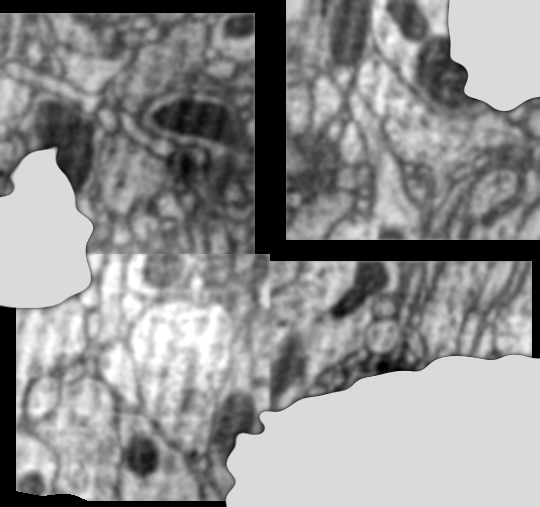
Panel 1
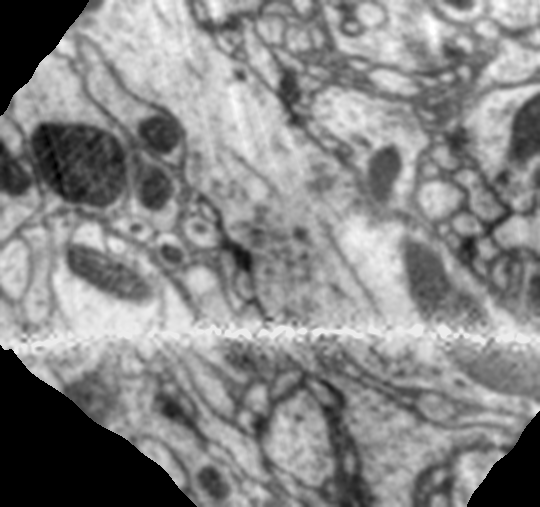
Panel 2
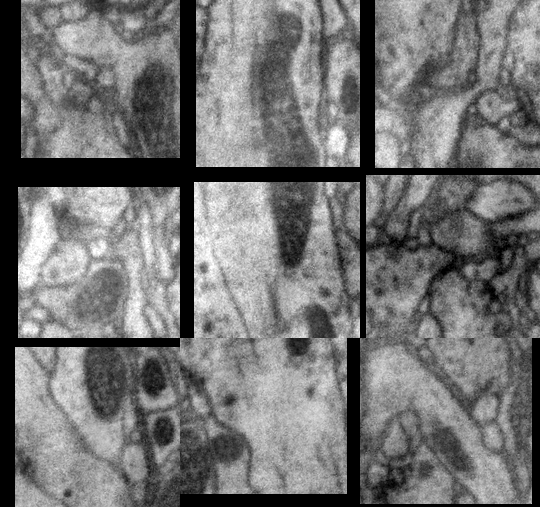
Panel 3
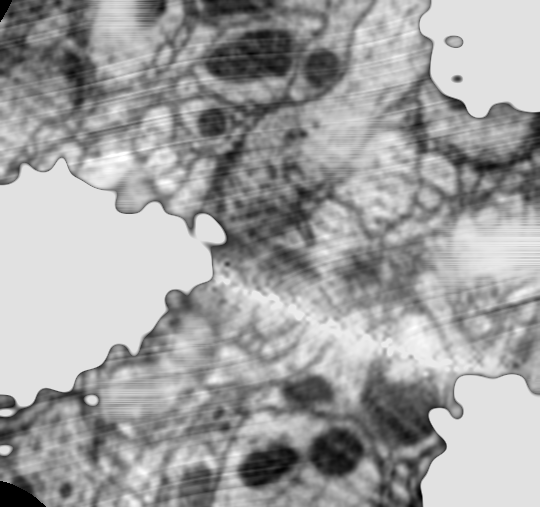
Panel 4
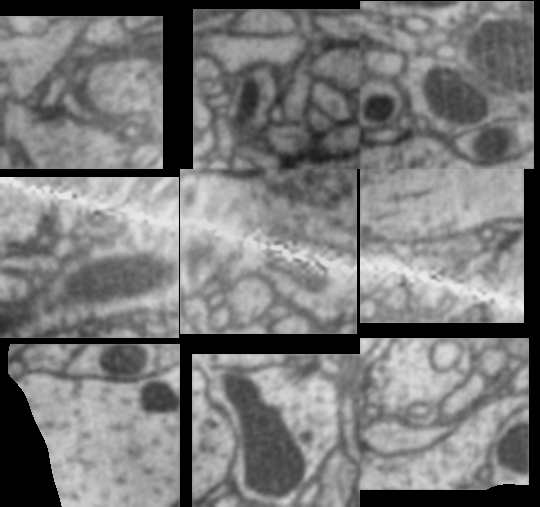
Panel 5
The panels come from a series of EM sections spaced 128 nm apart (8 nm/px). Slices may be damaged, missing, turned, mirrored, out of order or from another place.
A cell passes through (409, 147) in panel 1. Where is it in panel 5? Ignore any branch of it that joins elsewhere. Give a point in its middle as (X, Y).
(288, 429)

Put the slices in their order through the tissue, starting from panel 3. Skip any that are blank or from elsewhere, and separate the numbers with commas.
3, 2, 5, 4, 1

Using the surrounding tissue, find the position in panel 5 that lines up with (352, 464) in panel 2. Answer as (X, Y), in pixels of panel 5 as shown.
(84, 127)

